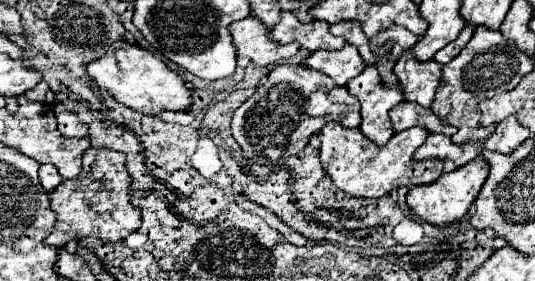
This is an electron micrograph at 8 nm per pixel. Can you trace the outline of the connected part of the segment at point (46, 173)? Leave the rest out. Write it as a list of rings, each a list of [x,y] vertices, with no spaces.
[[[42,164],[40,166],[40,182],[44,186],[46,192],[52,192],[60,182],[62,182],[62,176],[58,174],[58,170],[50,164]]]

